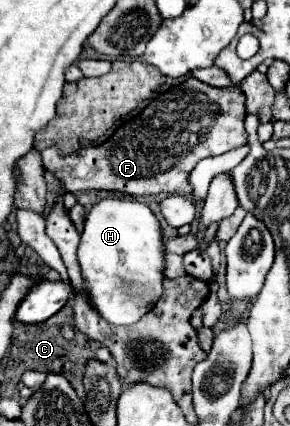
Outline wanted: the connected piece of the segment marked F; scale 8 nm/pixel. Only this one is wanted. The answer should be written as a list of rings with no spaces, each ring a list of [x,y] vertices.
[[[190,77],[182,85],[152,99],[138,117],[126,121],[106,143],[98,147],[84,145],[66,157],[60,157],[56,147],[48,147],[42,151],[42,165],[68,193],[114,191],[128,195],[190,195],[192,185],[188,175],[200,159],[222,155],[246,143],[244,117],[246,107],[240,85],[218,89]]]

